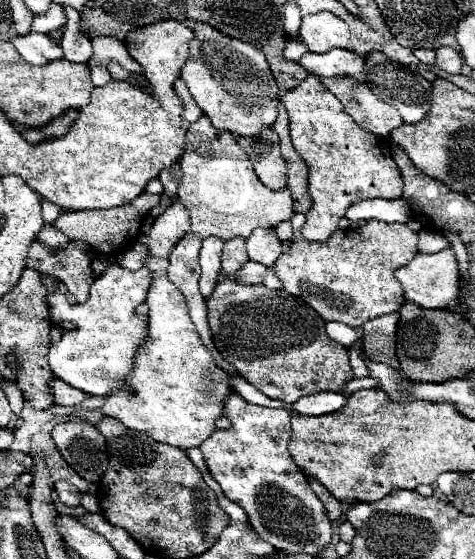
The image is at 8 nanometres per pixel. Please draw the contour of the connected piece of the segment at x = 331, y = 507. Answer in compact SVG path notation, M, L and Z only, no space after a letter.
M309 479L309 485L311 485L311 489L315 491L315 495L321 499L321 503L325 505L325 511L327 511L327 515L329 515L329 519L331 521L339 521L341 519L341 515L343 515L343 507L341 507L341 503L319 483L319 481L315 481L315 479Z

